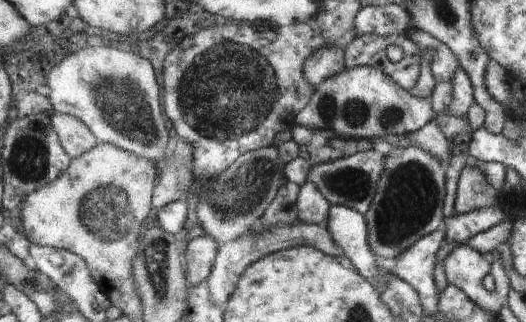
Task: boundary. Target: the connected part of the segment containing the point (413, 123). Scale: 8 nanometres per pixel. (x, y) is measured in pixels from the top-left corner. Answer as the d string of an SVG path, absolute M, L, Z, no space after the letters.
M431 52L421 55L419 78L416 85L405 88L391 80L382 70L370 66L346 68L325 79L315 88L310 101L297 115L297 125L311 130L330 129L338 143L351 139L379 139L385 134L406 135L418 131L435 117L431 106L434 79L429 63Z

